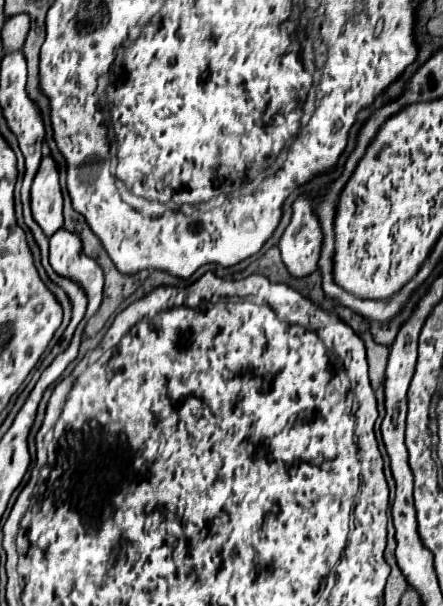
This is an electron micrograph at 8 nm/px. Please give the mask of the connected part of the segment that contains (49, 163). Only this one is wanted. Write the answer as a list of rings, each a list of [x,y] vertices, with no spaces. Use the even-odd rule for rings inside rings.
[[[43,158],[31,186],[31,210],[45,236],[53,236],[63,226],[63,196],[59,170],[53,158]]]

